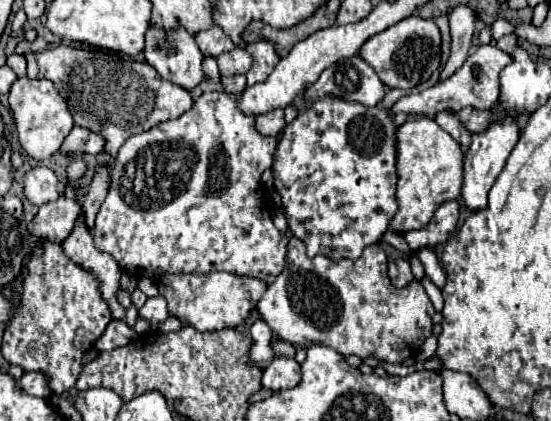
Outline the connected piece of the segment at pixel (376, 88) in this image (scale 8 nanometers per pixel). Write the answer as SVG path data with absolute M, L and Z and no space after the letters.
M360 57L340 59L322 71L316 83L306 89L306 103L332 95L348 101L356 101L366 107L374 107L384 99L386 85L380 81L376 71Z

